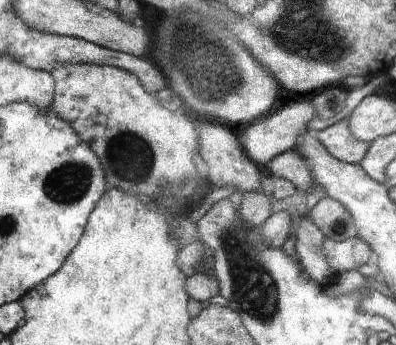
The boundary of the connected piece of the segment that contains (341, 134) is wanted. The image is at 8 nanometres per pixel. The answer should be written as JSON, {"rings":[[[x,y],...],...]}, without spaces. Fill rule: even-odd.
{"rings":[[[345,117],[324,130],[313,133],[331,155],[347,163],[359,164],[369,150],[370,142],[353,135],[349,118]]]}

